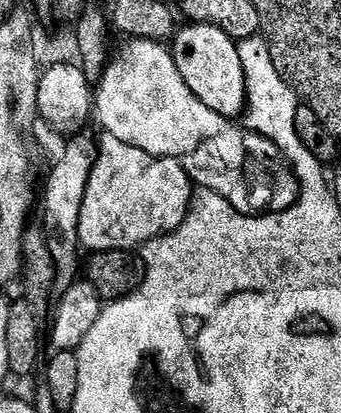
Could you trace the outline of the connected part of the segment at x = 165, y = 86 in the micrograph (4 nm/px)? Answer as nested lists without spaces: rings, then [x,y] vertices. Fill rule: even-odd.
[[[130,39],[125,42],[126,46],[116,52],[109,58],[108,64],[102,71],[102,75],[96,82],[96,92],[93,94],[93,112],[96,119],[106,128],[105,132],[109,136],[120,139],[124,143],[128,143],[132,147],[140,147],[140,151],[144,151],[153,157],[167,157],[176,163],[180,163],[180,167],[184,167],[184,171],[189,175],[195,186],[210,189],[216,195],[220,195],[225,201],[234,202],[235,206],[242,207],[245,201],[250,201],[249,208],[254,211],[269,211],[279,213],[282,209],[291,209],[298,203],[298,179],[294,176],[294,170],[289,168],[283,158],[282,152],[279,151],[268,137],[261,137],[259,133],[255,133],[253,129],[245,124],[239,123],[237,120],[220,115],[216,111],[212,111],[212,107],[204,107],[204,103],[200,103],[200,99],[196,99],[196,95],[192,95],[192,91],[184,83],[184,79],[180,79],[180,71],[176,71],[176,63],[174,62],[173,52],[161,41],[140,41]]]

